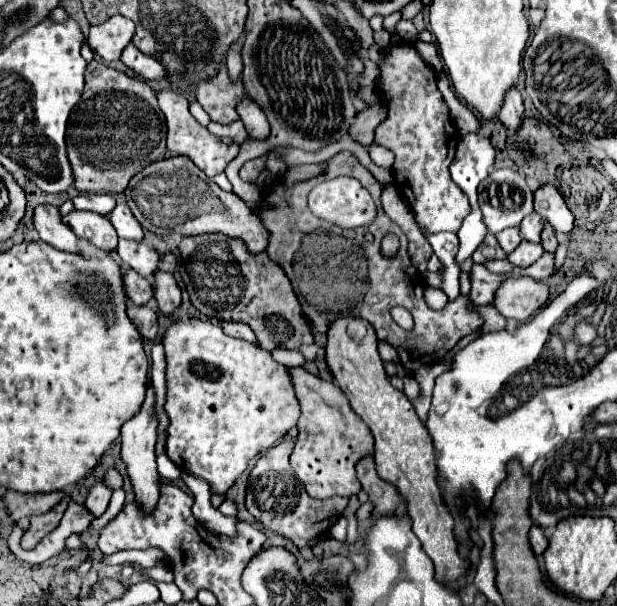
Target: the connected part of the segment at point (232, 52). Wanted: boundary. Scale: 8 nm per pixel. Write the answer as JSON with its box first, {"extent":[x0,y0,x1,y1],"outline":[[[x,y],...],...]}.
{"extent":[226,40,243,81],"outline":[[[241,40],[234,43],[226,55],[226,66],[232,81],[235,81],[239,77],[241,70],[243,69],[240,49]]]}

